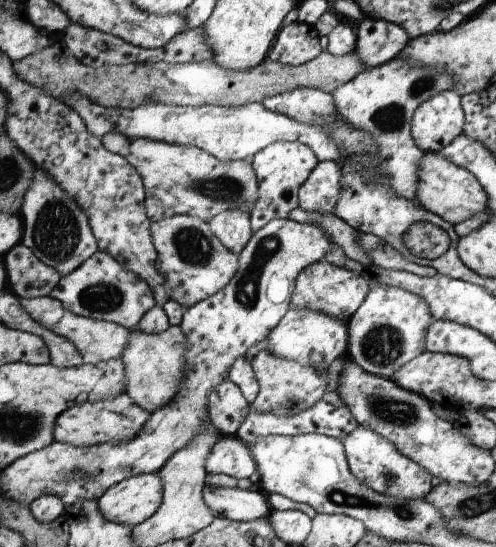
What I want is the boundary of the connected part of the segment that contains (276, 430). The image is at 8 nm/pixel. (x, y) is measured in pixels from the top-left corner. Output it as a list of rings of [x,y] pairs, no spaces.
[[[342,357],[335,359],[328,367],[327,388],[318,402],[312,404],[311,407],[305,408],[302,412],[292,416],[276,416],[272,413],[263,413],[260,411],[249,410],[242,422],[239,424],[238,430],[234,437],[242,442],[251,443],[255,438],[265,437],[266,435],[299,435],[299,434],[321,434],[338,439],[342,442],[343,438],[358,426],[354,417],[351,415],[349,408],[340,400],[337,393],[337,382],[341,375],[343,367]]]

